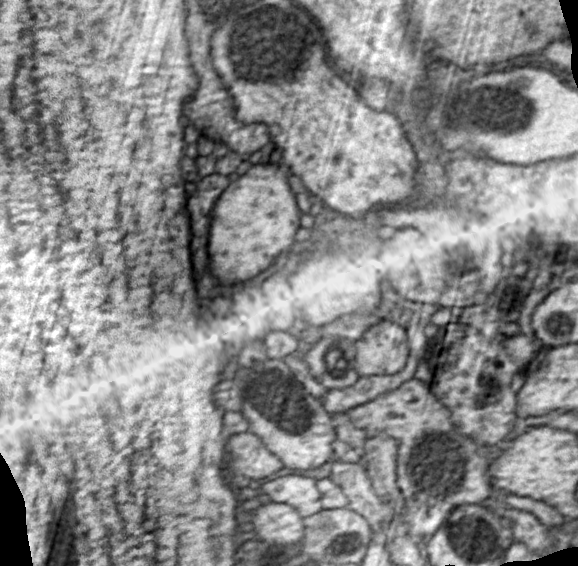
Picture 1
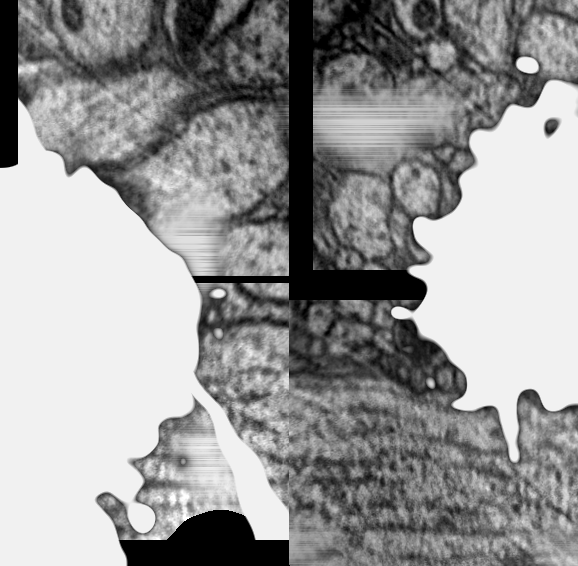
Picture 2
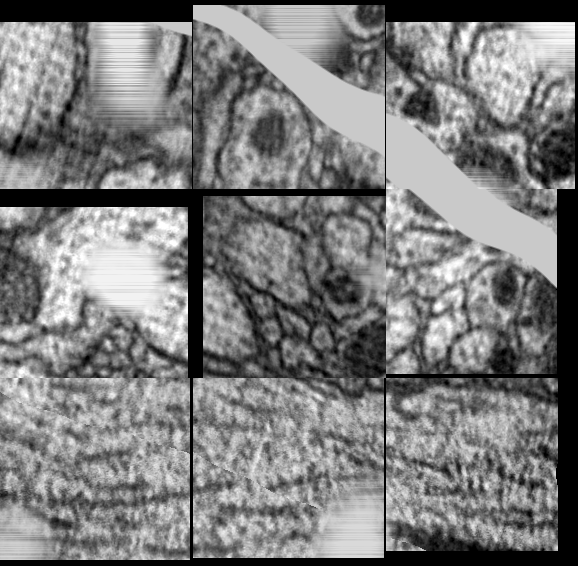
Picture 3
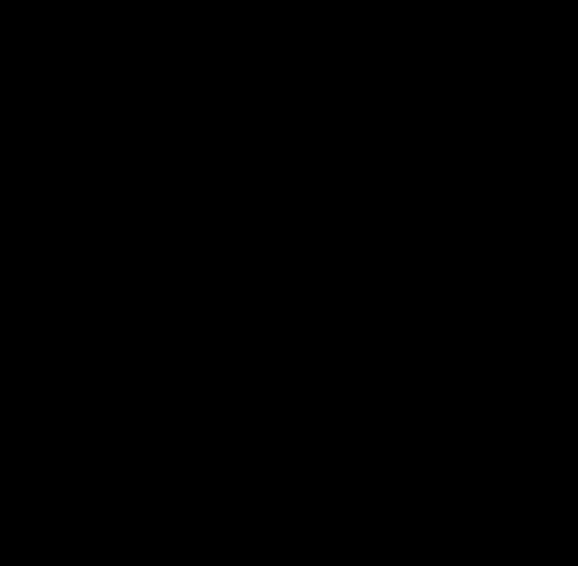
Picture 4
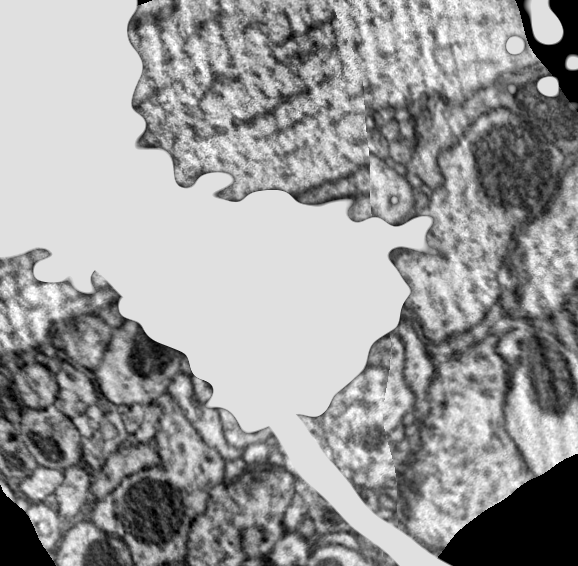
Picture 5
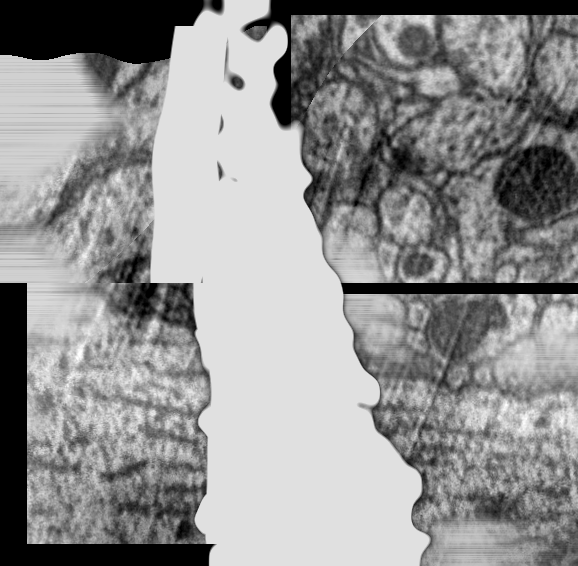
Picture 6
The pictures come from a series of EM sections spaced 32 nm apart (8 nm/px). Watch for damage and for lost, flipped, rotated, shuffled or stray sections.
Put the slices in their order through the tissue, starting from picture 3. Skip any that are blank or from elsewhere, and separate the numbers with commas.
3, 1, 5, 2, 6

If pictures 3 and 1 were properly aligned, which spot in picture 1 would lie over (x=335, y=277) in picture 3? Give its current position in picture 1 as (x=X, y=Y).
(x=346, y=348)

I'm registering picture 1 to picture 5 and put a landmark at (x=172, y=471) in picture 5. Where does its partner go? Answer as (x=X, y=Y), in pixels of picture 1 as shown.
(x=404, y=431)

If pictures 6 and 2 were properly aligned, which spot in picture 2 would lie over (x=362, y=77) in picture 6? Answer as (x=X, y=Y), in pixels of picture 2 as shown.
(x=382, y=49)

